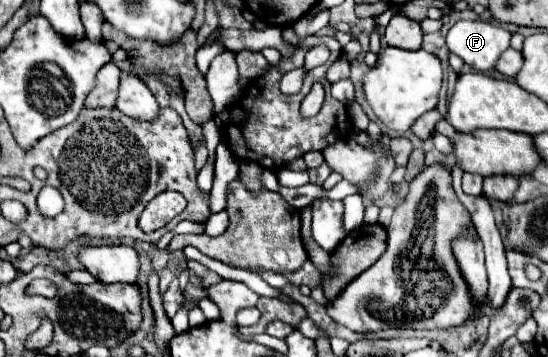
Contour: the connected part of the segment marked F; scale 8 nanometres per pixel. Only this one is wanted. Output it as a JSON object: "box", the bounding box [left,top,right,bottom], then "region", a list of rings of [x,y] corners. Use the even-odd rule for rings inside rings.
{"box":[446,21,510,73],"region":[[[458,21],[446,35],[448,49],[456,53],[466,65],[470,65],[474,71],[490,73],[500,59],[500,55],[510,47],[510,33],[504,27],[486,23],[486,21]]]}

